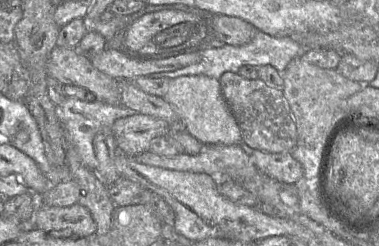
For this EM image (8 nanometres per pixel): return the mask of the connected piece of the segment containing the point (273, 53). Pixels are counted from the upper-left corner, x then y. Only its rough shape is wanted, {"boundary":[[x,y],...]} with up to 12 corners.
{"boundary":[[257,30],[241,46],[214,37],[198,63],[152,73],[173,79],[220,79],[244,65],[271,65],[283,73],[305,48],[289,37]]}

